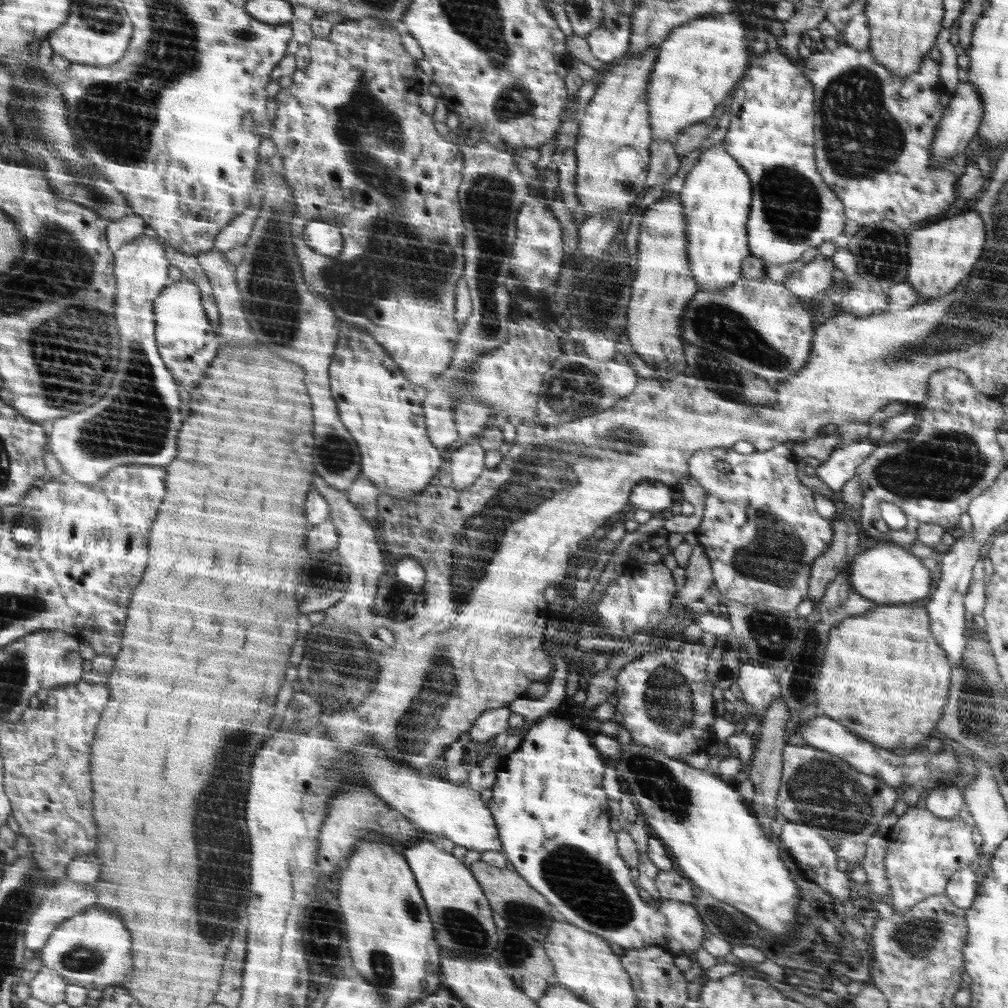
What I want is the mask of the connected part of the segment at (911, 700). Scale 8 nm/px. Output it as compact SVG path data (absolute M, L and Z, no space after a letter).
M880 605L836 626L830 632L816 681L816 705L820 713L844 722L848 730L856 730L860 738L868 738L868 742L876 742L878 746L898 748L922 742L940 720L950 688L950 662L928 630L928 618L922 606Z

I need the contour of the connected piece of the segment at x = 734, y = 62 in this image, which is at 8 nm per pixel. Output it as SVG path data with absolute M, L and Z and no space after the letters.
M734 13L698 17L670 31L659 46L658 58L646 86L652 140L674 141L690 125L704 121L738 84L750 65L754 52L748 44L746 28Z

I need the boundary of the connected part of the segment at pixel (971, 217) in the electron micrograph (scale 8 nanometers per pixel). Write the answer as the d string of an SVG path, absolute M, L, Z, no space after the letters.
M973 205L952 217L940 218L936 224L917 226L909 235L909 266L906 281L918 291L918 303L947 296L956 290L978 264L986 248L986 230L983 218Z

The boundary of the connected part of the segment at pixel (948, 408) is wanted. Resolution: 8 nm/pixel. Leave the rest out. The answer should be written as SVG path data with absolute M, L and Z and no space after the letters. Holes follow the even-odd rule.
M960 369L932 373L922 422L912 438L896 442L879 442L875 452L856 469L862 489L860 522L866 536L877 543L896 543L905 549L917 544L920 526L934 524L946 530L958 528L960 516L966 514L979 494L987 492L1003 472L1004 456L996 442L1004 412L996 395L980 393L972 380ZM890 502L900 507L907 523L902 530L880 532L874 527L878 506Z

